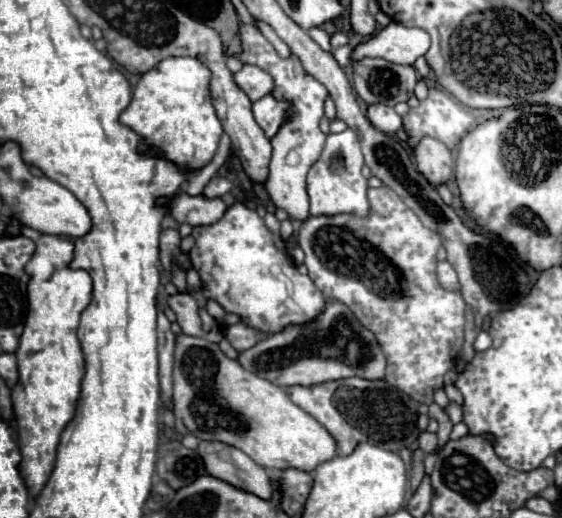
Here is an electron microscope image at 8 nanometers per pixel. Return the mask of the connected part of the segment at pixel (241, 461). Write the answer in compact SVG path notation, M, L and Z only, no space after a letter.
M200 441L200 457L208 475L226 481L246 493L254 493L264 501L272 499L272 481L266 469L256 465L246 453L218 441Z

